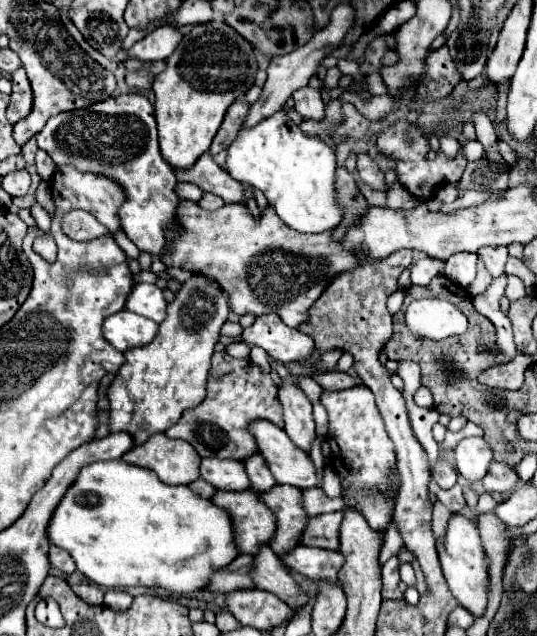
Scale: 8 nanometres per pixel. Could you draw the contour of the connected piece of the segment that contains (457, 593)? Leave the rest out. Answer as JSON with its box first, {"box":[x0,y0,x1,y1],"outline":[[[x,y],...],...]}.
{"box":[438,513,488,617],"outline":[[[454,513],[448,521],[448,535],[446,535],[446,545],[438,543],[438,555],[442,563],[442,573],[446,577],[446,583],[450,587],[450,593],[454,599],[468,609],[474,617],[482,617],[488,605],[488,565],[486,565],[486,551],[482,547],[478,527],[474,521]]]}

